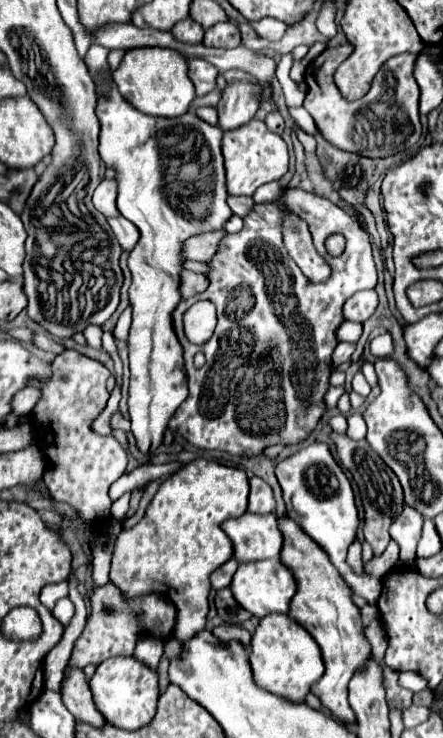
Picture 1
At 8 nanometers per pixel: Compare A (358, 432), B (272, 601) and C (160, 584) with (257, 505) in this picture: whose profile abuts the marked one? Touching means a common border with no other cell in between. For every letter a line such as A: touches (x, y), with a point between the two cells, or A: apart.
A: apart
B: apart
C: touches (248, 493)

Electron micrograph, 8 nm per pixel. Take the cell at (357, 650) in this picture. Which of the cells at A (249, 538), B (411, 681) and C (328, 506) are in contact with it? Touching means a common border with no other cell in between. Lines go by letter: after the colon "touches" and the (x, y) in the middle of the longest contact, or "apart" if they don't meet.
A: touches (281, 536)
B: apart
C: touches (322, 551)

